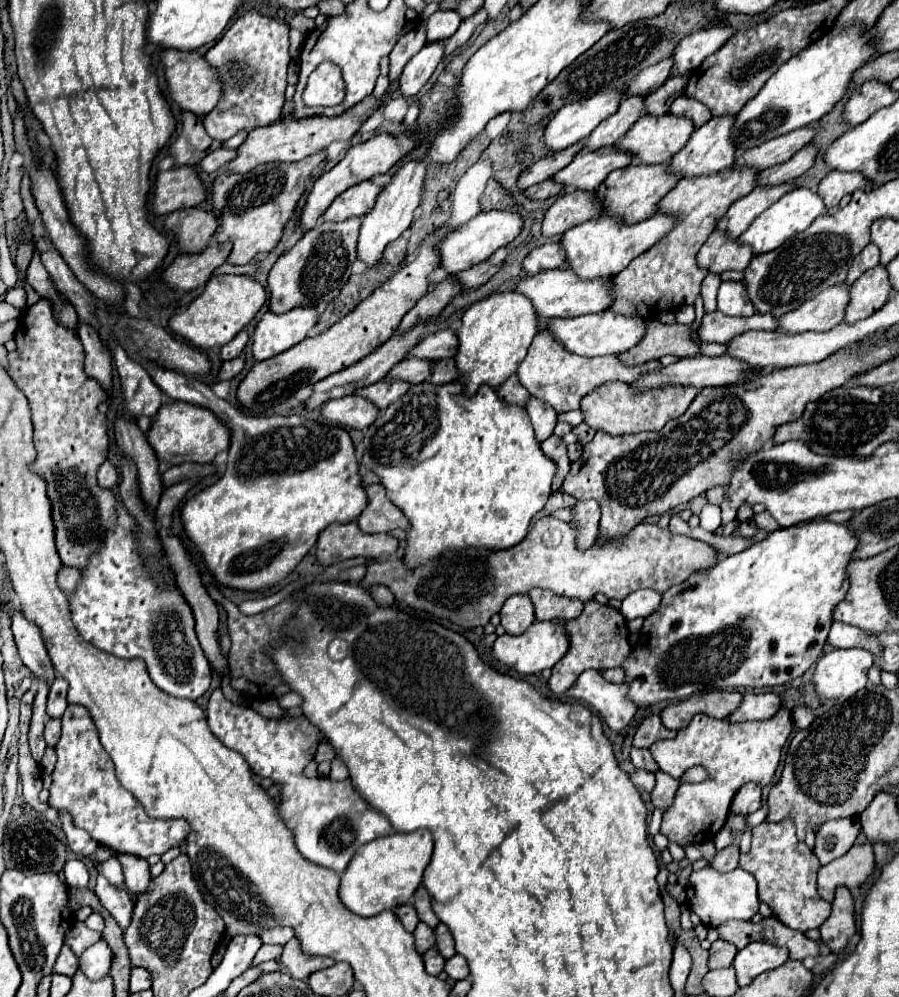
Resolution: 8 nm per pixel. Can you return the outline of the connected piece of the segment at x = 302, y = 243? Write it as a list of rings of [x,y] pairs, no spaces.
[[[350,218],[344,222],[322,222],[308,230],[288,252],[284,252],[268,274],[270,290],[270,310],[282,314],[298,304],[316,306],[320,302],[332,302],[346,280],[350,278],[352,264],[356,260],[356,240],[358,240],[360,218]]]

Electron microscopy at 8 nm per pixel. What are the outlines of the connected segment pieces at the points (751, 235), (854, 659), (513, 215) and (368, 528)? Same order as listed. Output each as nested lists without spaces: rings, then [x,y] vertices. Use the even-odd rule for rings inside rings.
[[[796,188],[796,190],[788,192],[786,196],[782,196],[776,204],[766,208],[760,216],[756,216],[754,222],[748,226],[746,232],[740,234],[738,240],[742,244],[750,244],[756,254],[770,252],[770,250],[776,250],[778,246],[782,246],[790,236],[804,232],[824,212],[826,212],[824,200],[816,192],[812,192],[810,188]]]
[[[864,648],[832,650],[824,654],[814,668],[812,684],[820,698],[852,698],[866,686],[868,668],[874,656]]]
[[[488,210],[488,212],[480,212],[478,216],[474,216],[470,222],[466,222],[464,226],[460,226],[458,230],[454,230],[452,234],[448,234],[440,244],[440,266],[450,272],[462,272],[466,268],[472,268],[474,264],[490,258],[498,248],[510,244],[520,232],[522,232],[524,220],[518,212],[512,210]]]
[[[370,484],[366,486],[366,494],[370,498],[370,504],[356,520],[362,532],[374,534],[374,532],[392,532],[396,528],[408,530],[410,522],[400,512],[400,508],[394,508],[394,504],[386,498],[386,490],[382,484]]]

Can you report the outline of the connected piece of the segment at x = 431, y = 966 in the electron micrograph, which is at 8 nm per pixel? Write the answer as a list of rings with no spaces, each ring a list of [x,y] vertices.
[[[436,948],[426,950],[426,952],[422,954],[422,958],[424,958],[424,968],[426,968],[426,972],[428,972],[428,974],[438,976],[438,974],[442,972],[442,968],[444,968],[444,962],[446,962],[446,960],[442,960],[442,956],[438,956],[438,950],[436,950]]]

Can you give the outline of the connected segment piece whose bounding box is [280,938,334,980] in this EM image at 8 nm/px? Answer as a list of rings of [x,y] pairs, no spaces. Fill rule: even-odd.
[[[292,938],[292,940],[284,946],[284,952],[282,952],[282,956],[280,956],[280,962],[282,962],[284,970],[286,970],[292,978],[300,978],[300,980],[306,980],[306,978],[308,978],[312,972],[316,972],[316,970],[334,966],[334,960],[330,960],[330,958],[304,954],[304,952],[300,950],[296,938]]]

